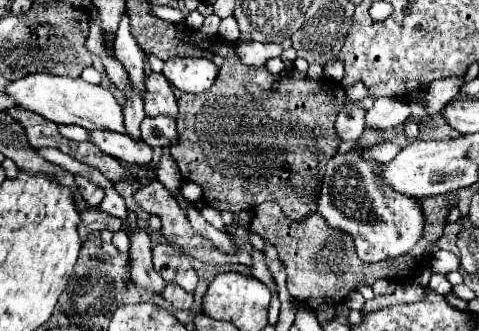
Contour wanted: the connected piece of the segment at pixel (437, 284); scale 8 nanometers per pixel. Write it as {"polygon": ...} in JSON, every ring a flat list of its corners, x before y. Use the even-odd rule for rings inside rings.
{"polygon":[[434,274,434,278,430,278,430,290,434,290,436,294,448,294,452,292,452,284,446,280,444,274]]}

